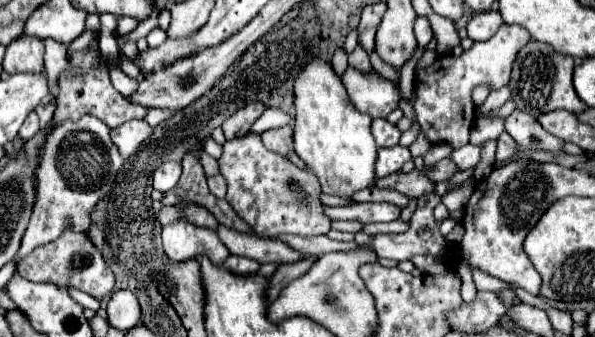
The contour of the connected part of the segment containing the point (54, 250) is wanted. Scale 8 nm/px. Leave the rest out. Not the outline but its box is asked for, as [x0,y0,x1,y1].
[18,230,114,298]

